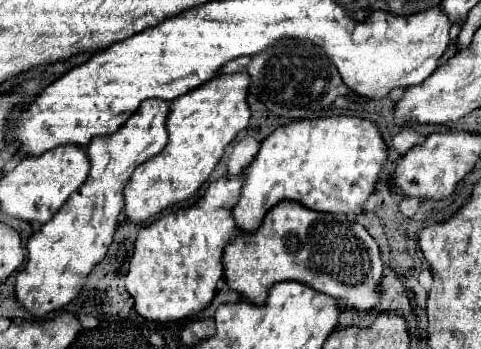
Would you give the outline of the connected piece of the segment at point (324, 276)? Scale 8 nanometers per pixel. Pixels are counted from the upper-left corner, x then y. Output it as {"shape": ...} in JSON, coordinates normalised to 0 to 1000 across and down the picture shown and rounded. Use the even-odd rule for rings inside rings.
{"shape":[[[613,576],[580,582],[551,616],[543,650],[526,673],[493,668],[493,679],[468,713],[464,759],[472,817],[526,874],[551,868],[559,822],[584,805],[617,805],[647,817],[651,828],[676,845],[692,845],[692,857],[709,868],[709,885],[734,885],[751,903],[771,897],[788,874],[788,811],[796,794],[796,748],[788,736],[788,708],[751,639],[726,633],[713,610],[663,610]]]}

